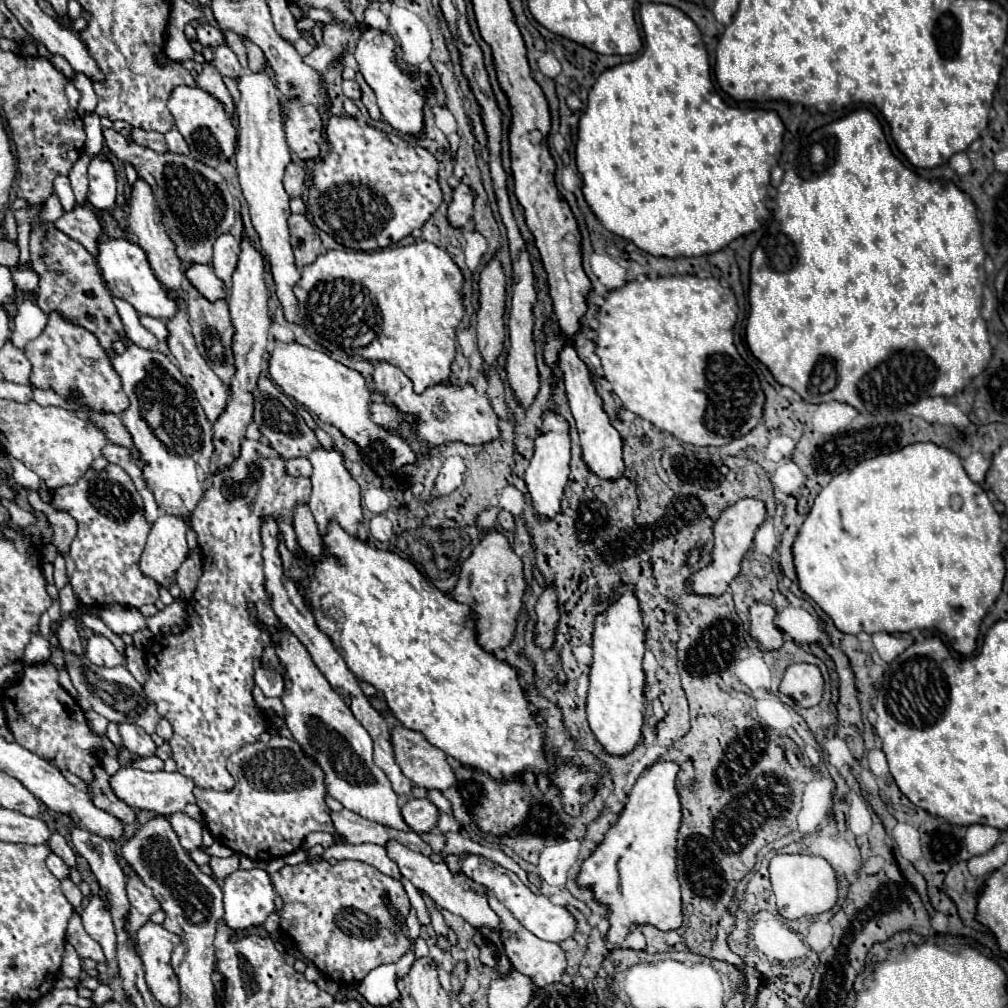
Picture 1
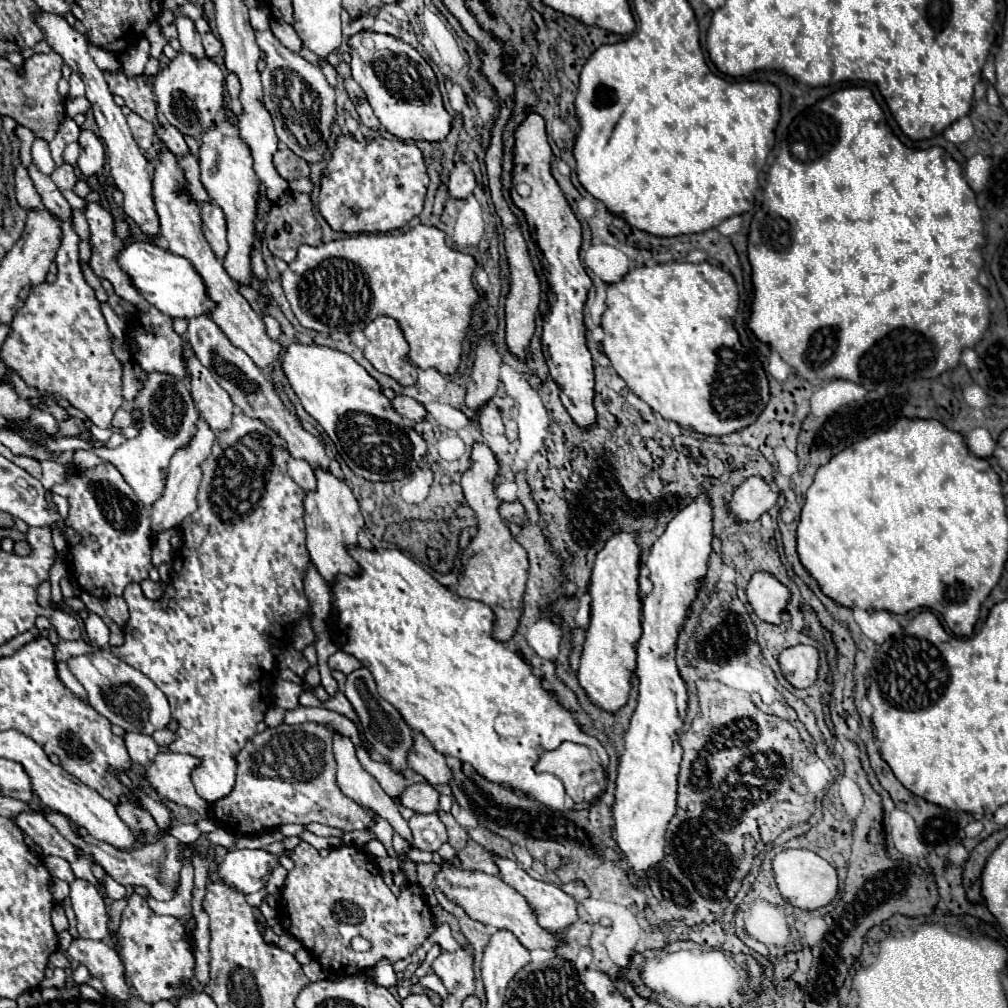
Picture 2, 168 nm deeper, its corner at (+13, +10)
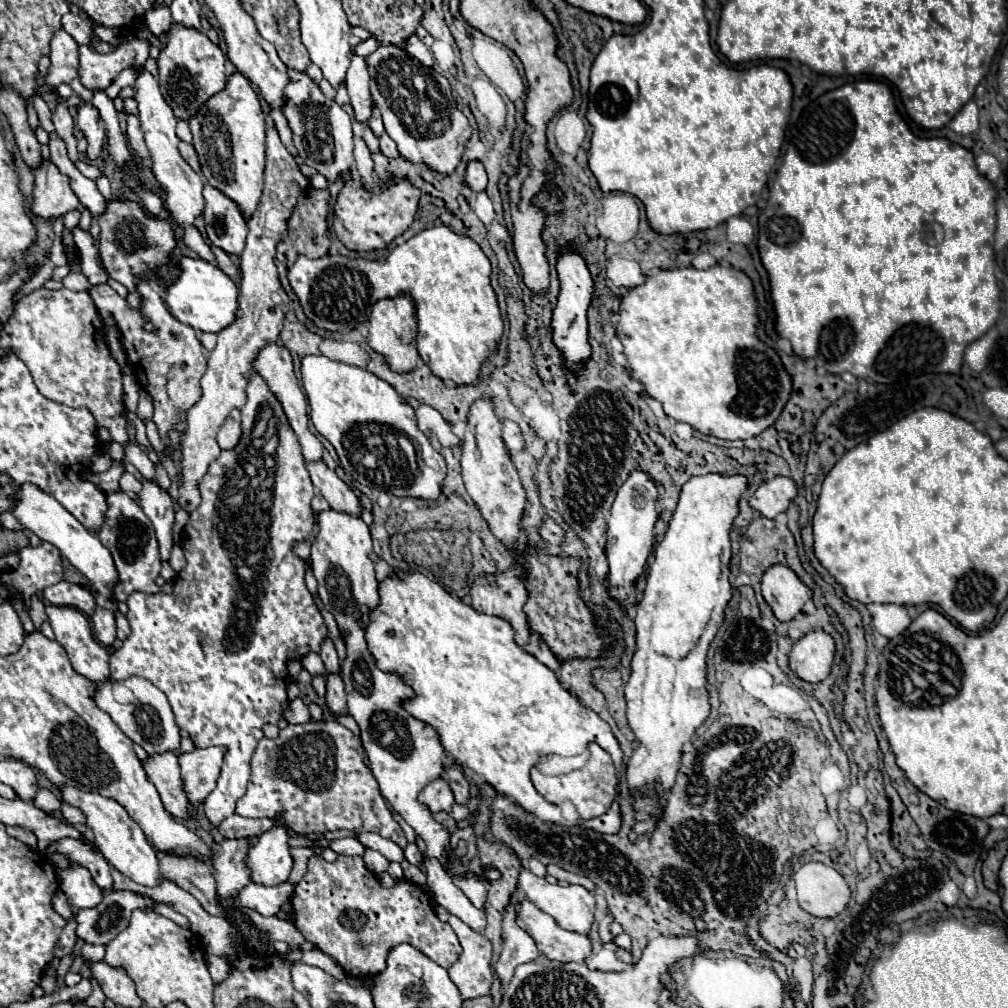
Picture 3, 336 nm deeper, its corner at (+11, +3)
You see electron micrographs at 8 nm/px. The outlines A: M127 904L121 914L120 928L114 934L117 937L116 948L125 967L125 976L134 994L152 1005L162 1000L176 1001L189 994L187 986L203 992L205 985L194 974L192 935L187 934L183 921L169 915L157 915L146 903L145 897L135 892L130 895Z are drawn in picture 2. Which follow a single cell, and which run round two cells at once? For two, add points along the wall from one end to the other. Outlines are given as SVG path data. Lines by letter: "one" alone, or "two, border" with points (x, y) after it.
A: one

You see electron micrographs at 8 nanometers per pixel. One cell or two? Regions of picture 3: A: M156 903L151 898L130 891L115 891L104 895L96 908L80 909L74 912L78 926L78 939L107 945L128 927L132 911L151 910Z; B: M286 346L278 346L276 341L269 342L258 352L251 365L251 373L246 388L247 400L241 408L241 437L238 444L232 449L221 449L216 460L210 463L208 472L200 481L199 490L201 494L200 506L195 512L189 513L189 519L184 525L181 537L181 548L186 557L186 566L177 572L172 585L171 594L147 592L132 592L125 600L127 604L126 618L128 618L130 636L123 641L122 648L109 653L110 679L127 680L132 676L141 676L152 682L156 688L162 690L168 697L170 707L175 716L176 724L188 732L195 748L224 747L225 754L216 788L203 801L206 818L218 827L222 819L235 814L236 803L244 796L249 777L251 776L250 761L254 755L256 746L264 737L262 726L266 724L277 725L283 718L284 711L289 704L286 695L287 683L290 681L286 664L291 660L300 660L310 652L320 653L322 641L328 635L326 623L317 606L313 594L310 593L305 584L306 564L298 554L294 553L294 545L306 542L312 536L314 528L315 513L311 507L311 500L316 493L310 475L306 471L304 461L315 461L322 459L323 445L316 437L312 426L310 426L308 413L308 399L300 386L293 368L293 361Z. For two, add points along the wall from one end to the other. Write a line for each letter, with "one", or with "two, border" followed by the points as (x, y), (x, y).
A: one
B: two, border (252, 374), (258, 374), (276, 398), (283, 410), (288, 425), (296, 436), (305, 460)

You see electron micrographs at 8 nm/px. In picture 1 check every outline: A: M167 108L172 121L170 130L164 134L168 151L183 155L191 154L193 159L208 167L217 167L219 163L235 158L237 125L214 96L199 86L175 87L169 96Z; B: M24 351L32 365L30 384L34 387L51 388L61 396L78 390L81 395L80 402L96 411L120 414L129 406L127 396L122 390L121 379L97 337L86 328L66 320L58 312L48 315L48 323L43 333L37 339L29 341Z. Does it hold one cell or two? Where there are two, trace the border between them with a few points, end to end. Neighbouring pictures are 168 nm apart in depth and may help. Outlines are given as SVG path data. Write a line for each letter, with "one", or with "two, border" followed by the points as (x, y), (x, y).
A: two, border (173, 124), (182, 136), (190, 153)
B: one

